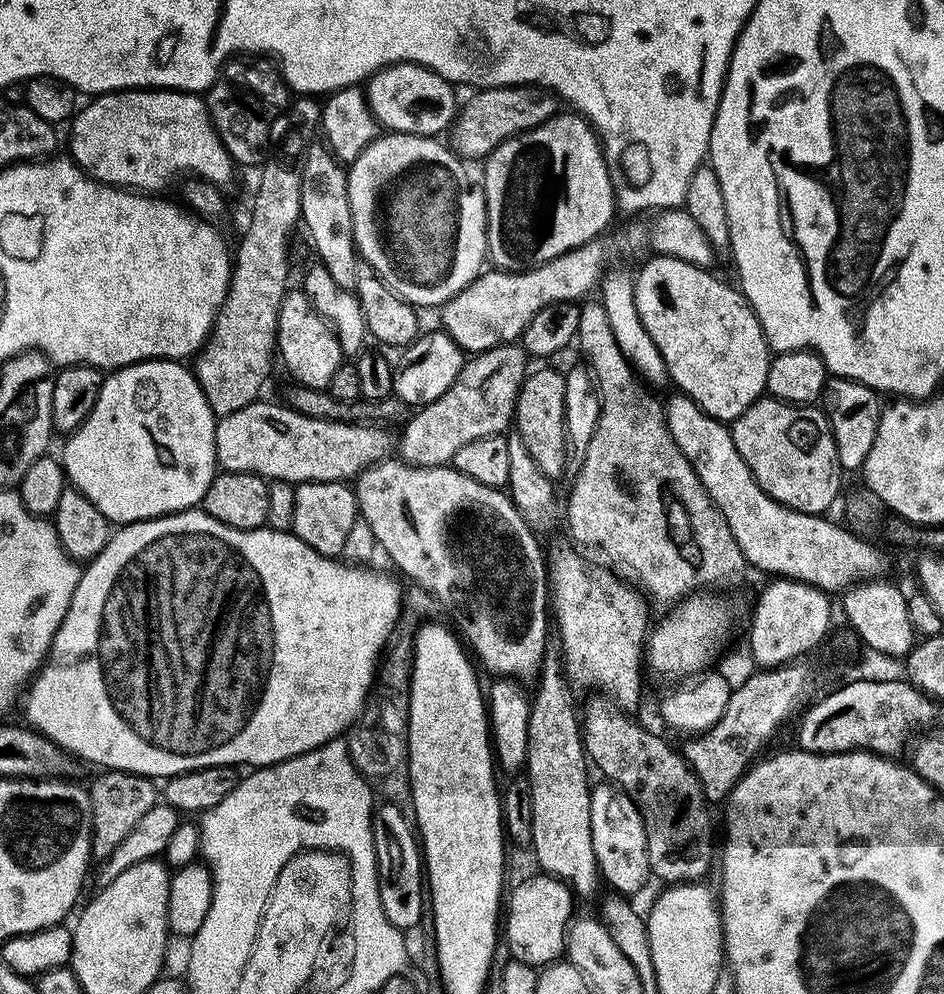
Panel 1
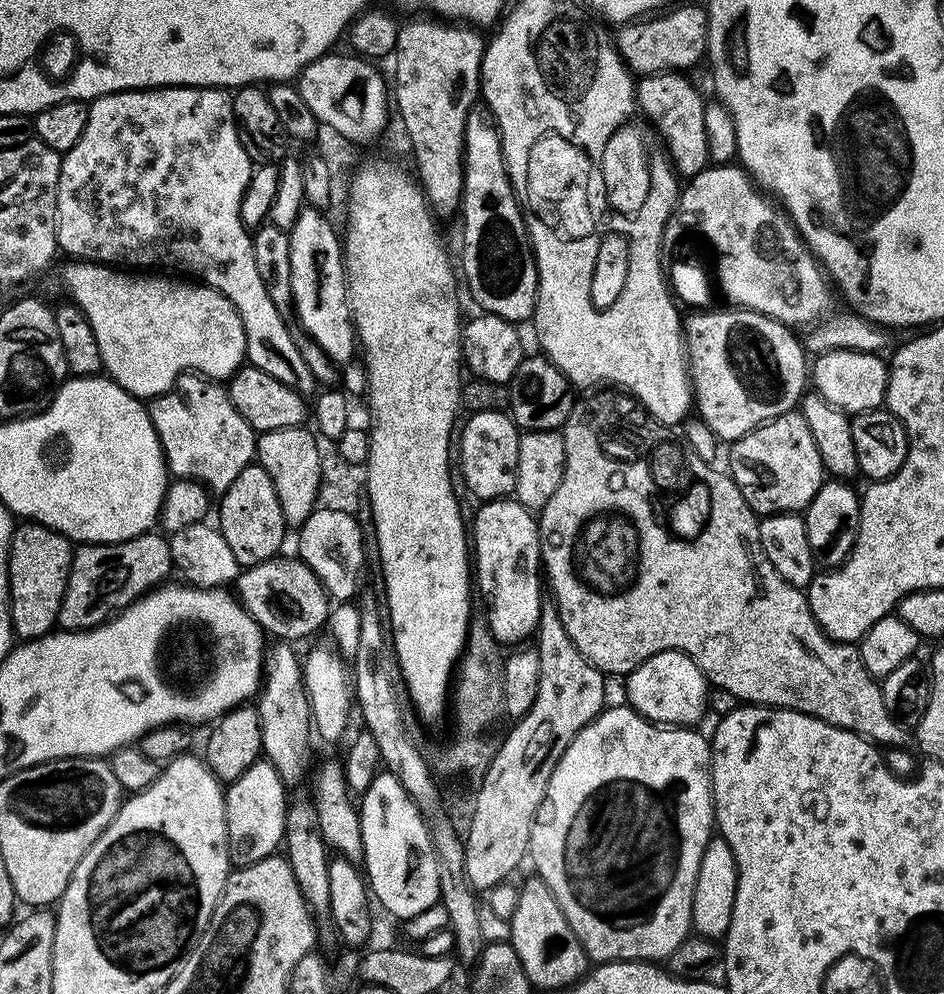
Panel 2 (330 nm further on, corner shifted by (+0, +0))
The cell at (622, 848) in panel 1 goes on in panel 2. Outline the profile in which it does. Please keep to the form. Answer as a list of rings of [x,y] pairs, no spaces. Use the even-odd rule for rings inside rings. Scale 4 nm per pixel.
[[[605,707],[592,721],[570,742],[570,746],[562,754],[558,766],[548,783],[544,802],[536,812],[536,821],[530,834],[528,850],[530,864],[536,867],[535,875],[546,882],[546,886],[554,894],[562,914],[566,914],[566,922],[570,922],[570,930],[578,938],[578,942],[586,950],[589,961],[619,962],[634,960],[637,962],[667,961],[678,946],[688,939],[692,927],[692,899],[694,898],[694,882],[698,882],[698,866],[702,862],[702,854],[708,841],[714,836],[714,809],[712,807],[712,781],[710,765],[712,749],[707,735],[703,736],[692,726],[661,726],[644,719],[632,707]]]

